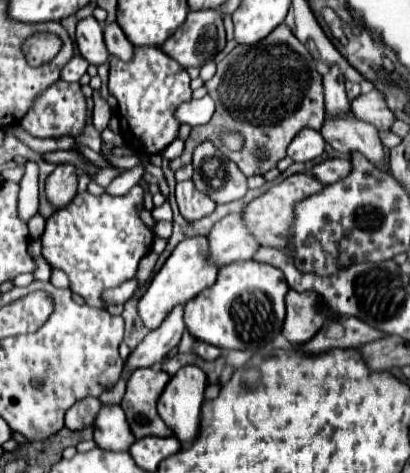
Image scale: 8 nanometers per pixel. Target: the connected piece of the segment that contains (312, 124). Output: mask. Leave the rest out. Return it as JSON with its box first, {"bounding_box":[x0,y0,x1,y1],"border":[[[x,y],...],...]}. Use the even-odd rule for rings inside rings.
{"bounding_box":[170,24,322,176],"border":[[[280,24],[266,40],[260,40],[254,46],[236,46],[222,62],[218,62],[218,72],[206,82],[206,88],[216,102],[216,112],[208,124],[192,128],[184,154],[170,162],[172,170],[178,170],[192,160],[196,144],[212,140],[214,146],[220,148],[226,158],[234,160],[246,176],[266,174],[286,156],[286,148],[296,132],[302,128],[322,128],[322,78],[316,70],[316,60],[286,24]],[[224,130],[236,130],[244,138],[242,150],[228,152],[228,148],[224,148]],[[258,146],[268,150],[268,160],[262,164],[256,162],[254,156]]]}

